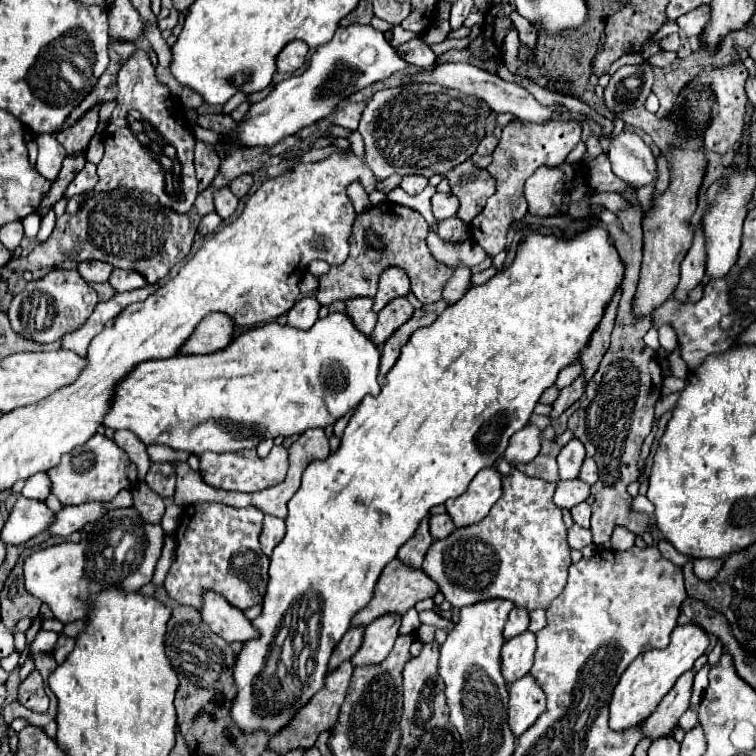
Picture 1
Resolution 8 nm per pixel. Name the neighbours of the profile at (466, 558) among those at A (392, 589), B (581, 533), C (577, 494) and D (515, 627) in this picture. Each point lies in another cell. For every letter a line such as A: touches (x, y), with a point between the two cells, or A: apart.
A: touches (431, 578)
B: touches (567, 540)
C: touches (553, 495)
D: touches (523, 607)

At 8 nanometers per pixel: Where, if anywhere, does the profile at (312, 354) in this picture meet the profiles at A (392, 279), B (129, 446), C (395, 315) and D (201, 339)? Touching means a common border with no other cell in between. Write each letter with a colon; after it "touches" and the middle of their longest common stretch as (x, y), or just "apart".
A: apart
B: touches (134, 434)
C: touches (374, 343)
D: touches (209, 352)

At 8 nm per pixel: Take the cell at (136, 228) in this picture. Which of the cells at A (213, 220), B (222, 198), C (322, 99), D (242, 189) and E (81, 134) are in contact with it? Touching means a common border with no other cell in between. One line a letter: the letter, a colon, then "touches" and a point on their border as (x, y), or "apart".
A: touches (199, 222)
B: touches (214, 195)
C: touches (247, 148)
D: touches (239, 176)
E: apart

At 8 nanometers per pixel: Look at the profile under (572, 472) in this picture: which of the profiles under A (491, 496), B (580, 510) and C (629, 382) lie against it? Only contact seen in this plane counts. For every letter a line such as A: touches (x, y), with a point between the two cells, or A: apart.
A: apart
B: apart
C: touches (582, 444)

